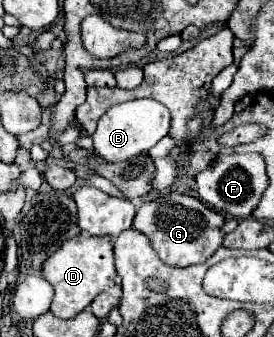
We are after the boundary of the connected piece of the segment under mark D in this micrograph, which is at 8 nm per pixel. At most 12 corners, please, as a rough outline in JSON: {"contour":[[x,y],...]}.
{"contour":[[77,235],[41,267],[71,319],[115,285],[111,237]]}

